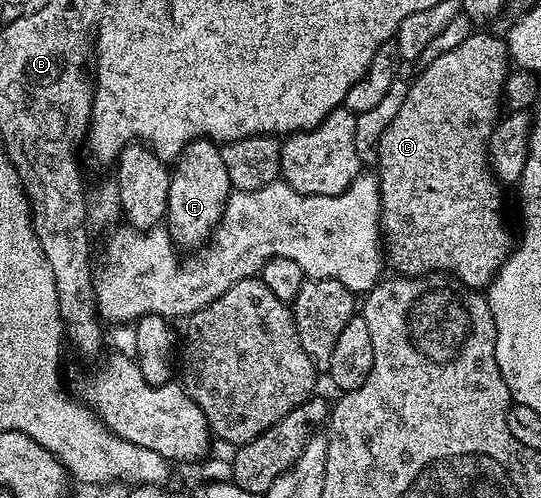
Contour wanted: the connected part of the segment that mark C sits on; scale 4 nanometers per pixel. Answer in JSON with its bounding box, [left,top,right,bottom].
[376,33,512,289]

